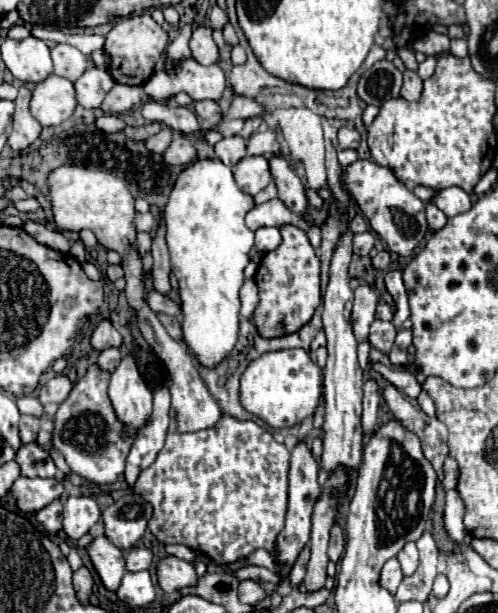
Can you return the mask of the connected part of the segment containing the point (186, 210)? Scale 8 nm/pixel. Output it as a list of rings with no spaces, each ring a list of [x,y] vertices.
[[[217,158],[195,160],[179,172],[171,196],[165,204],[167,244],[171,254],[171,268],[179,280],[181,308],[183,308],[183,340],[195,354],[199,364],[217,366],[235,346],[239,330],[239,288],[243,286],[243,270],[249,264],[249,250],[253,248],[253,230],[245,224],[245,214],[255,206],[253,196],[239,190],[229,166]]]

